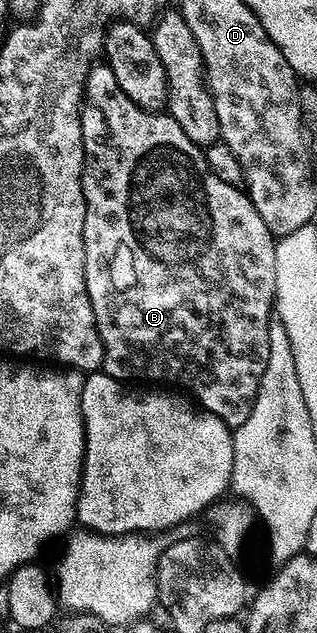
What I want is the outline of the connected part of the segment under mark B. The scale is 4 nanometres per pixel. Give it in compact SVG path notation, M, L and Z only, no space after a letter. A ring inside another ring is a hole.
M95 62L88 70L79 117L83 139L85 194L85 286L89 290L93 318L97 322L97 330L103 343L102 371L124 382L164 380L167 383L164 385L188 388L183 390L190 393L208 412L217 414L217 418L225 421L228 428L239 428L253 410L253 402L259 393L261 374L265 374L265 366L269 366L269 326L273 319L277 286L276 237L272 236L269 226L261 222L261 214L257 214L246 191L242 187L221 181L213 174L204 156L204 149L192 142L189 134L185 134L185 130L177 126L170 114L159 110L146 111L135 105L118 86L113 70L105 62Z

